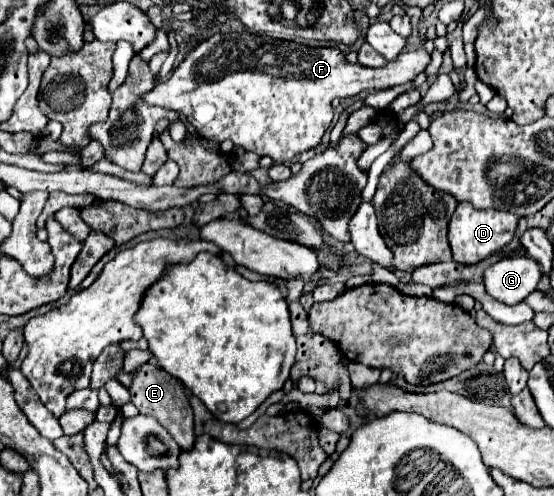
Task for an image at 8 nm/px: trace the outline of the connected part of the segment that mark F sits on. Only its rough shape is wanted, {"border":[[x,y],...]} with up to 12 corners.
{"border":[[213,34],[143,98],[203,138],[289,162],[335,98],[425,72],[339,48]]}

